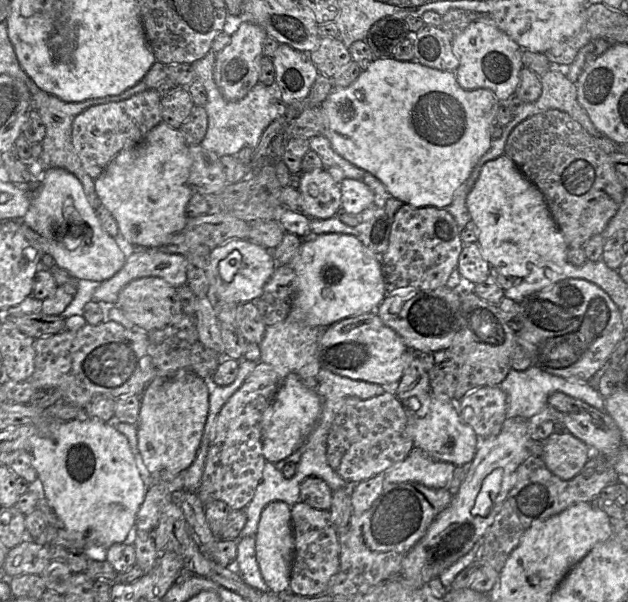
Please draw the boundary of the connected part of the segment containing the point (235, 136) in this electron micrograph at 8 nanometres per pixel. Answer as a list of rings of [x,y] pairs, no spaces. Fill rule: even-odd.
[[[209,51],[203,58],[192,64],[196,79],[204,85],[207,92],[207,101],[204,108],[208,116],[208,126],[200,145],[215,152],[219,157],[224,155],[235,156],[244,147],[256,149],[265,129],[279,115],[274,105],[271,88],[260,82],[242,99],[237,101],[227,100],[214,80],[215,59],[216,53]]]

